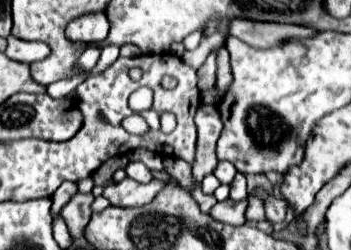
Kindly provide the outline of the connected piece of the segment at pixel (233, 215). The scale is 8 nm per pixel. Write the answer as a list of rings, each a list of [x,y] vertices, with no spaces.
[[[226,199],[222,203],[216,203],[210,211],[210,215],[220,221],[220,223],[228,223],[228,225],[242,225],[246,223],[246,203],[248,199],[244,201],[234,201],[234,199]]]

